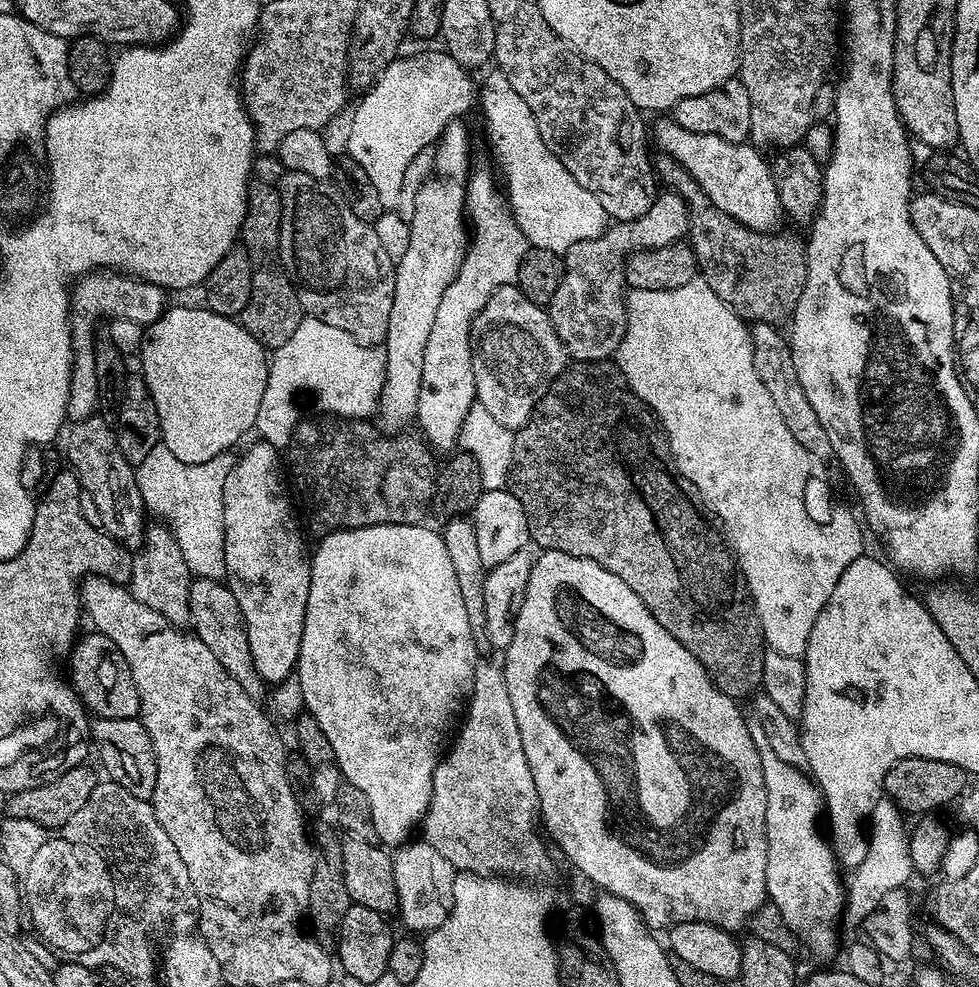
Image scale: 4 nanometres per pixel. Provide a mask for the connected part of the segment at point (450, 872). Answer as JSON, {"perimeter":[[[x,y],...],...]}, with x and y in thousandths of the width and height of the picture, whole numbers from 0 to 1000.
{"perimeter":[[[418,853],[400,867],[402,898],[406,899],[407,929],[421,946],[436,946],[456,934],[464,914],[464,894],[467,882],[443,857]]]}

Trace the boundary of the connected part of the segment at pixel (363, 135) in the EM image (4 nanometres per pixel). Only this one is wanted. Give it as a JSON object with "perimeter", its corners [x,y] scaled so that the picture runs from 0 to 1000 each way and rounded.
{"perimeter":[[[456,52],[429,53],[426,57],[410,56],[398,62],[394,71],[381,83],[380,88],[371,94],[368,106],[355,126],[355,152],[354,157],[362,164],[366,164],[375,179],[382,184],[387,200],[390,201],[393,212],[403,213],[407,209],[407,201],[415,193],[413,181],[421,170],[421,165],[440,151],[449,141],[449,137],[456,132],[458,126],[467,123],[473,113],[478,113],[488,101],[488,85],[482,82],[483,74],[473,69]]]}

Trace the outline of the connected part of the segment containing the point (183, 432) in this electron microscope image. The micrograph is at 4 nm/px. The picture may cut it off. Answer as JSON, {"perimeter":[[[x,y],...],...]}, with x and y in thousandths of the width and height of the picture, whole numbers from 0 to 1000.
{"perimeter":[[[204,310],[204,312],[173,311],[155,328],[150,329],[150,331],[147,332],[147,344],[143,349],[141,358],[141,366],[143,365],[144,373],[142,373],[142,376],[147,382],[153,403],[161,415],[163,444],[165,449],[174,456],[174,460],[178,460],[178,464],[182,464],[186,468],[205,470],[206,468],[215,468],[220,462],[228,458],[237,458],[238,455],[240,455],[240,450],[243,449],[252,438],[256,439],[261,433],[264,411],[268,411],[268,399],[272,399],[275,364],[275,358],[264,347],[264,342],[259,342],[259,338],[255,338],[250,334],[248,328],[242,326],[236,320],[228,320],[222,316],[217,316],[211,310]]]}

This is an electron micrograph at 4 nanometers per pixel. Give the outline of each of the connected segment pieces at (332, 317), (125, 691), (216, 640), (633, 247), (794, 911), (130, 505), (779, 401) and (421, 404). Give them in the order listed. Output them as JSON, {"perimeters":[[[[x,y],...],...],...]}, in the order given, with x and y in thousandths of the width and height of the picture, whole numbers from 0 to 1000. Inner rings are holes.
{"perimeters":[[[[291,173],[289,177],[290,179],[284,182],[288,201],[284,263],[289,275],[296,278],[306,309],[314,319],[337,330],[345,330],[345,334],[353,334],[353,338],[361,340],[367,349],[391,350],[398,330],[398,310],[402,310],[404,270],[386,243],[381,228],[375,227],[362,217],[354,207],[354,201],[342,185],[307,174]]],[[[97,638],[91,644],[83,643],[75,652],[72,662],[74,668],[73,696],[82,707],[83,714],[95,726],[103,729],[112,727],[140,728],[143,724],[143,708],[141,695],[137,695],[137,683],[133,683],[133,671],[125,667],[125,659],[116,655],[112,646],[108,646]]],[[[197,587],[194,594],[194,636],[203,648],[210,650],[210,655],[215,655],[219,667],[223,667],[223,671],[227,671],[231,683],[235,683],[239,687],[239,691],[243,691],[243,695],[247,695],[247,699],[251,699],[253,706],[263,711],[269,710],[272,694],[270,688],[264,683],[264,679],[259,677],[259,667],[255,665],[255,650],[249,637],[247,618],[243,614],[243,606],[239,606],[232,591],[224,588]]],[[[678,193],[666,204],[664,213],[656,217],[656,221],[647,223],[634,223],[622,230],[622,236],[611,241],[599,241],[598,247],[592,247],[597,255],[613,255],[613,263],[609,267],[601,267],[601,263],[588,263],[588,280],[580,280],[580,284],[574,282],[576,288],[571,288],[570,294],[562,302],[558,309],[558,315],[563,325],[568,326],[573,340],[584,352],[584,357],[594,362],[616,362],[618,358],[625,357],[629,352],[630,344],[636,336],[636,311],[631,306],[631,282],[635,277],[635,257],[657,255],[659,251],[675,251],[681,247],[698,244],[703,239],[703,207],[698,199],[685,194]],[[617,251],[625,251],[625,284],[621,284],[621,263],[617,263]]],[[[781,757],[777,761],[776,767],[778,768],[780,787],[782,788],[782,857],[784,858],[782,861],[782,902],[784,903],[784,912],[795,920],[795,926],[799,928],[800,934],[811,944],[822,961],[826,960],[838,973],[850,973],[854,969],[854,964],[856,964],[856,969],[860,960],[860,948],[856,941],[859,939],[859,928],[862,925],[864,896],[862,892],[861,894],[858,893],[860,883],[855,876],[854,867],[850,864],[849,854],[844,850],[843,844],[842,847],[838,844],[838,825],[840,829],[840,824],[843,822],[839,799],[835,798],[828,789],[820,790],[817,787],[820,785],[814,779],[803,776],[803,772],[795,772],[795,768],[791,768],[791,760]]],[[[99,419],[87,426],[77,427],[73,431],[74,435],[68,435],[68,473],[80,484],[83,499],[88,501],[94,530],[128,555],[142,557],[147,553],[149,538],[147,506],[141,496],[138,473],[132,470],[131,465],[125,460],[115,431],[110,431],[105,424],[107,425],[105,420]]],[[[769,327],[766,332],[768,338],[768,358],[770,359],[770,375],[774,375],[774,383],[778,383],[778,391],[791,403],[791,411],[795,411],[795,419],[803,428],[807,440],[815,444],[815,448],[830,463],[851,461],[848,444],[844,444],[844,436],[840,436],[840,428],[836,428],[836,419],[831,411],[823,404],[819,395],[819,387],[815,385],[815,375],[811,375],[809,350],[806,341],[797,337],[798,333],[791,328]]],[[[490,170],[481,175],[480,181],[476,187],[476,219],[480,224],[480,242],[478,245],[478,255],[474,259],[472,270],[468,274],[468,278],[464,282],[464,286],[460,286],[460,290],[456,290],[456,298],[451,298],[451,306],[447,306],[447,319],[443,322],[443,330],[439,333],[439,343],[435,347],[435,363],[431,367],[431,391],[427,399],[427,411],[425,412],[425,426],[429,430],[428,437],[431,439],[432,445],[436,447],[442,455],[467,453],[472,430],[476,426],[477,419],[480,418],[482,410],[487,408],[486,403],[486,384],[484,383],[484,371],[482,370],[482,327],[486,319],[490,317],[492,312],[496,310],[496,306],[501,306],[501,302],[513,290],[518,288],[527,288],[531,271],[534,267],[535,259],[511,259],[511,207],[517,202],[516,196],[513,194],[512,187],[503,179],[503,174],[498,170]]]]}

